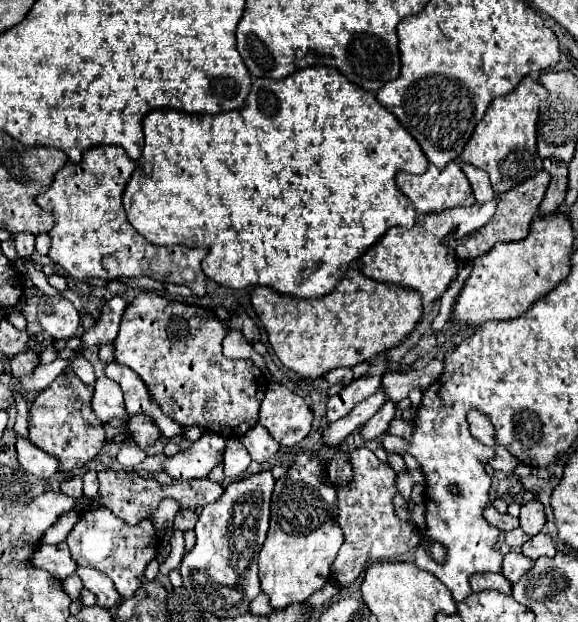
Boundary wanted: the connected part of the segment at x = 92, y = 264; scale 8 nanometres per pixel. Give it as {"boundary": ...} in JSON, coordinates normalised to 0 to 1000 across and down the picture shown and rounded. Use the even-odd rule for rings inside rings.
{"boundary":[[[170,233],[145,246],[142,262],[114,262],[111,272],[97,278],[90,297],[76,310],[69,310],[69,317],[62,317],[62,330],[90,342],[93,349],[93,365],[83,375],[90,384],[83,413],[90,416],[90,423],[107,426],[128,449],[204,449],[256,439],[270,452],[298,452],[282,457],[299,477],[330,479],[336,471],[356,474],[356,445],[349,439],[346,423],[360,400],[329,400],[315,394],[263,397],[218,355],[218,342],[211,336],[211,307],[232,272],[235,262],[221,256],[215,240],[197,233]],[[253,426],[260,429],[260,436],[249,436]],[[322,429],[339,439],[339,449],[332,455],[315,449],[315,436]]]}

